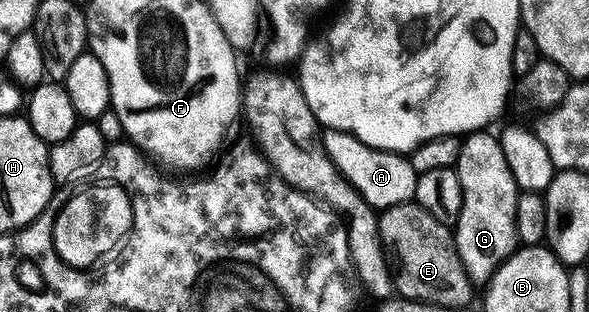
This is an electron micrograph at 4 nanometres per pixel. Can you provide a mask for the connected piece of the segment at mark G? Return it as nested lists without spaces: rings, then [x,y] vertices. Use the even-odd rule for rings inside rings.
[[[479,130],[469,133],[462,140],[462,149],[458,155],[456,171],[462,187],[462,209],[457,224],[453,225],[454,241],[460,254],[460,262],[464,262],[464,270],[475,285],[485,285],[494,272],[519,247],[516,234],[516,202],[519,186],[512,178],[512,170],[508,170],[508,158],[504,158],[501,139],[490,130]]]

